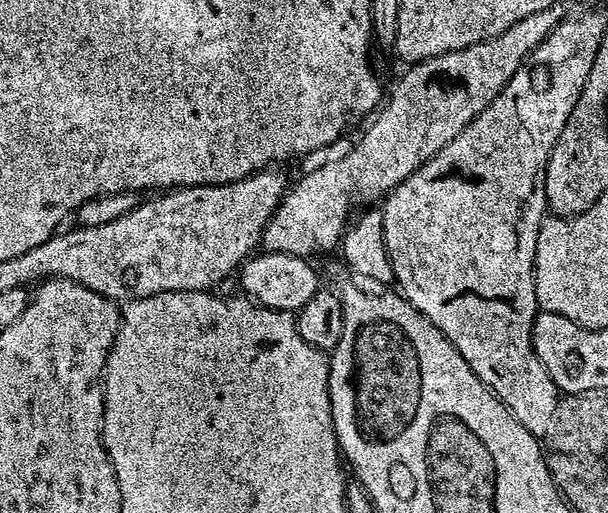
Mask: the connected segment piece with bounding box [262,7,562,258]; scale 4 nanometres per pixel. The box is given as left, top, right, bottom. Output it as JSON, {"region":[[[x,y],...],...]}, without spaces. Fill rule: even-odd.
{"region":[[[559,7],[538,10],[538,14],[530,14],[527,18],[522,18],[522,22],[514,22],[510,30],[494,38],[405,67],[404,77],[393,86],[389,96],[387,93],[382,107],[375,113],[376,121],[365,130],[364,137],[345,156],[340,156],[337,160],[306,173],[293,188],[291,185],[270,218],[270,222],[264,227],[263,251],[305,258],[320,256],[323,252],[335,253],[341,247],[341,240],[353,219],[352,208],[367,210],[379,205],[403,180],[413,176],[426,161],[434,158],[438,150],[442,150],[442,146],[458,138],[464,127],[475,116],[482,114],[482,110],[486,110],[490,102],[494,102],[494,98],[504,89],[506,82],[514,78],[518,66],[524,64],[525,58],[531,52],[538,50],[541,42],[560,23],[562,19],[560,11]]]}

